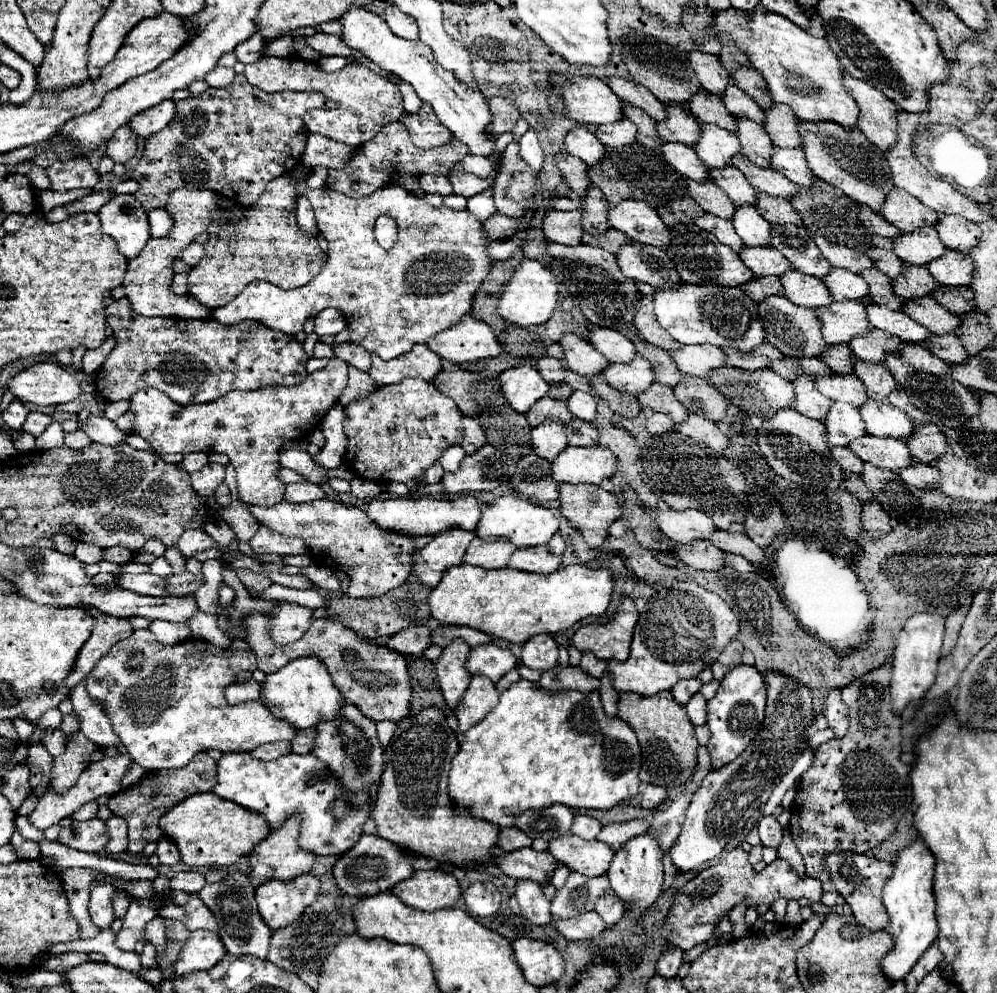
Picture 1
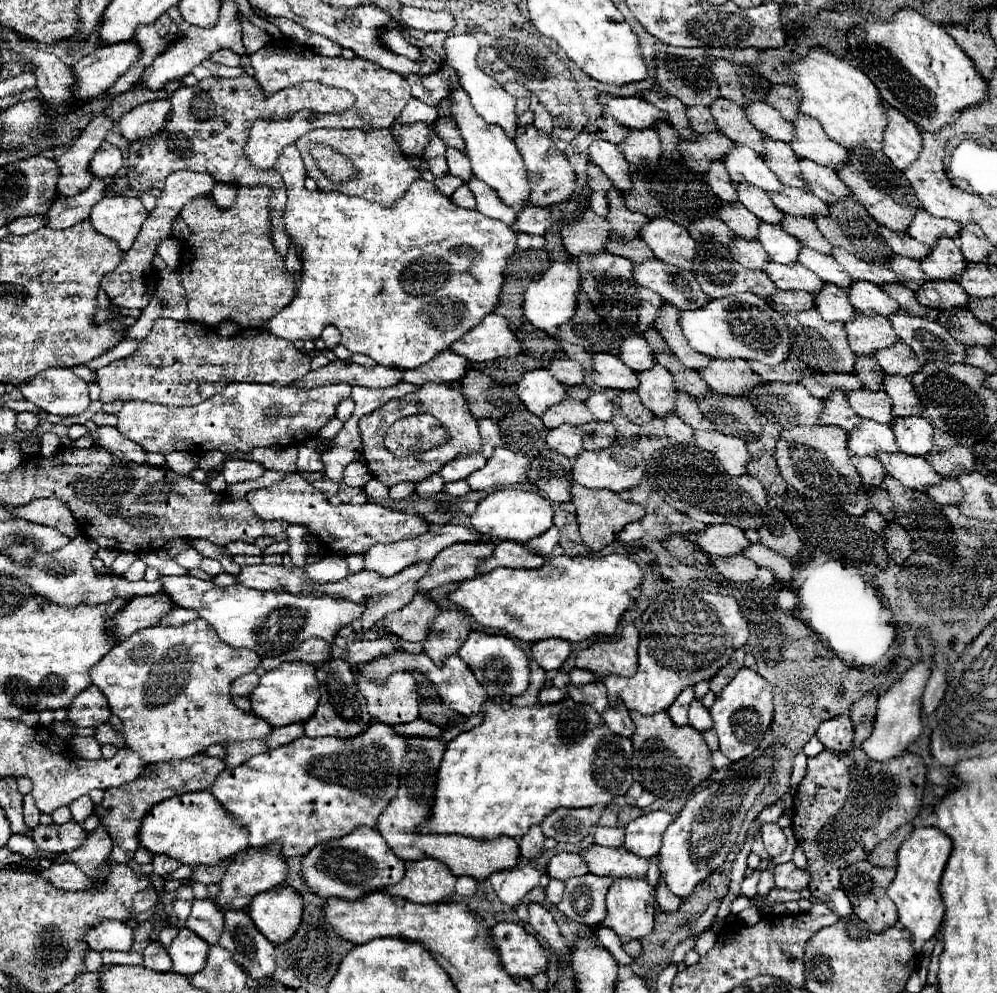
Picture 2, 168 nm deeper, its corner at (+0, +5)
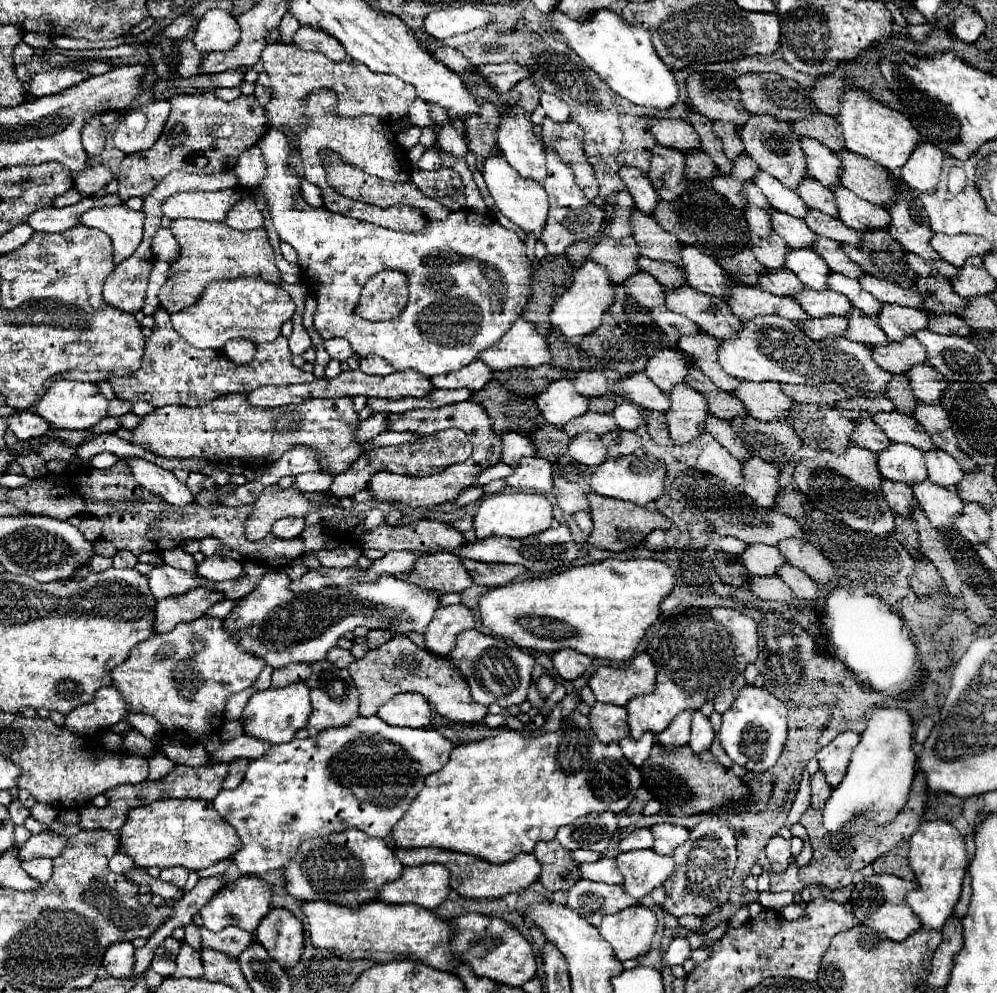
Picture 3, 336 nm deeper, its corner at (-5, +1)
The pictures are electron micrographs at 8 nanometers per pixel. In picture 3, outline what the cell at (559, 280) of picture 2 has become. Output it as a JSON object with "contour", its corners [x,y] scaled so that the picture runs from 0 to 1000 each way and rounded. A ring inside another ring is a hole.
{"contour":[[[590,262],[584,270],[580,270],[576,274],[576,284],[570,290],[570,294],[566,294],[562,300],[558,300],[554,314],[552,314],[554,328],[558,332],[562,332],[568,340],[584,340],[588,336],[594,336],[604,326],[606,316],[616,306],[616,300],[618,300],[616,286],[610,280],[610,274],[606,272],[606,268]]]}

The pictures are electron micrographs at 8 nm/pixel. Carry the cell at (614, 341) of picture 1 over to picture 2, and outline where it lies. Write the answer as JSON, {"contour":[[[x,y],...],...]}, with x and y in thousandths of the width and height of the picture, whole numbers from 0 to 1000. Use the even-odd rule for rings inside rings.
{"contour":[[[633,338],[633,340],[625,340],[623,342],[623,356],[621,361],[633,369],[637,375],[649,373],[657,367],[655,361],[655,352],[651,350],[651,346],[647,344],[645,338]]]}

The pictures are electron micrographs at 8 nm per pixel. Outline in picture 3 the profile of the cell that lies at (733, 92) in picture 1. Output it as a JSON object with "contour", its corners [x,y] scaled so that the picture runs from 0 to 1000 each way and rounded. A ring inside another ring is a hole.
{"contour":[[[802,137],[802,143],[804,143],[804,151],[808,155],[812,177],[818,179],[824,187],[830,187],[830,189],[839,187],[839,185],[845,185],[843,183],[845,163],[843,163],[841,155],[830,151],[820,141],[814,141],[814,139],[804,139]]]}

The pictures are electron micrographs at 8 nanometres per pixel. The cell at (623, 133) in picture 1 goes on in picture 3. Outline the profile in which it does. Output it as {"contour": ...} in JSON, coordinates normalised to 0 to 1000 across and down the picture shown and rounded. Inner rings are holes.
{"contour":[[[658,147],[654,151],[654,167],[652,167],[652,183],[662,195],[664,201],[674,201],[688,193],[688,159],[684,153],[674,149]]]}

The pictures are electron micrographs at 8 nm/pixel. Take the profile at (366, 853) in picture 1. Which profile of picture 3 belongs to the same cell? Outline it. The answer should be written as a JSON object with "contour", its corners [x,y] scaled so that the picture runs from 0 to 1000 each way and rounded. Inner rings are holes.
{"contour":[[[347,836],[329,844],[305,846],[293,868],[285,874],[285,886],[287,898],[297,906],[329,906],[341,912],[361,912],[375,906],[377,896],[397,886],[403,874],[395,856],[383,844],[373,844],[363,836]]]}

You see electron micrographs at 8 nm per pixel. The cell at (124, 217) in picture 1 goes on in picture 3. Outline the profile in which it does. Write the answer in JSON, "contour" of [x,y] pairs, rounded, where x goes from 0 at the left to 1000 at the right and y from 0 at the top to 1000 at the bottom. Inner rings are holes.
{"contour":[[[126,205],[92,209],[80,220],[80,226],[88,230],[98,230],[112,240],[114,266],[126,262],[142,244],[142,224],[144,213],[130,211]]]}

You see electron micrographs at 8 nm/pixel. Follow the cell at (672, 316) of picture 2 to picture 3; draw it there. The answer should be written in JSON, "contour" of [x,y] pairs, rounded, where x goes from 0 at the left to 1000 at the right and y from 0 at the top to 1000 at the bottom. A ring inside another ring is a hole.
{"contour":[[[698,336],[698,338],[686,338],[680,344],[680,350],[688,356],[694,359],[696,367],[726,395],[736,395],[738,389],[742,387],[742,383],[730,379],[724,369],[720,367],[718,361],[718,352],[722,348],[722,342],[710,338],[710,336]]]}

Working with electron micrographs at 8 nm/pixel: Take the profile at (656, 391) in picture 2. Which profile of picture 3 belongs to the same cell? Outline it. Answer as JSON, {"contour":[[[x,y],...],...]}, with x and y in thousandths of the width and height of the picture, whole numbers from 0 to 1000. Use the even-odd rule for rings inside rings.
{"contour":[[[680,387],[672,395],[674,411],[668,415],[668,425],[672,439],[678,447],[692,447],[702,437],[706,437],[706,423],[710,419],[710,407],[704,397],[700,397],[690,387]]]}

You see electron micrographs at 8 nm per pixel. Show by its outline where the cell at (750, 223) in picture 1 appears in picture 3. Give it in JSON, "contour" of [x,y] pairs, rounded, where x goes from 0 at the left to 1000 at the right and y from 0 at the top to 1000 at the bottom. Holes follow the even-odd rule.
{"contour":[[[792,252],[788,256],[788,270],[794,272],[810,290],[830,292],[830,276],[835,276],[835,272],[816,252]]]}

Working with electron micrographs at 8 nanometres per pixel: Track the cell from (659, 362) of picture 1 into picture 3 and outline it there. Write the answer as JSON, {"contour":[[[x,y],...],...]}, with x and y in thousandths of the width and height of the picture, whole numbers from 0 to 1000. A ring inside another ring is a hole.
{"contour":[[[720,393],[720,397],[716,399],[710,399],[710,409],[712,409],[712,417],[724,423],[750,419],[746,407],[740,401],[736,401],[736,397],[730,397],[726,393]]]}

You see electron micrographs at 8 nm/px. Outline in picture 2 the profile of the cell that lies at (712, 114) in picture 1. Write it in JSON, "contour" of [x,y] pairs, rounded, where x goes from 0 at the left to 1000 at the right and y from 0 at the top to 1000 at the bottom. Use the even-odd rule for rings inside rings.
{"contour":[[[719,99],[711,109],[717,119],[717,125],[721,127],[721,133],[725,133],[731,141],[747,145],[763,155],[765,135],[747,119],[743,107],[729,99]]]}

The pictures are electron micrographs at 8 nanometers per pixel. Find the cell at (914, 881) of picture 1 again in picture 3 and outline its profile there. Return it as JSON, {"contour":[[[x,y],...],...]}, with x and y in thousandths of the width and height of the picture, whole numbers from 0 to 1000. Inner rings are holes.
{"contour":[[[949,826],[927,828],[919,840],[913,844],[913,872],[919,880],[921,894],[911,900],[911,912],[919,918],[925,935],[945,937],[951,922],[955,922],[957,912],[963,904],[965,886],[969,880],[969,852],[967,842]]]}

